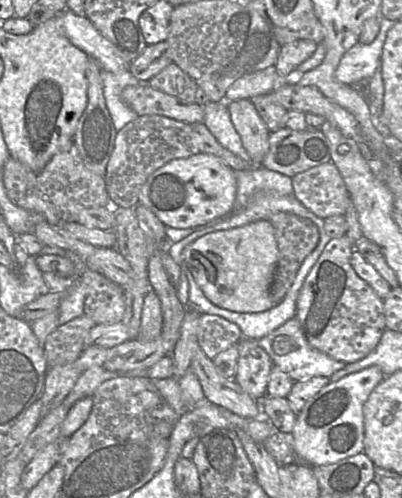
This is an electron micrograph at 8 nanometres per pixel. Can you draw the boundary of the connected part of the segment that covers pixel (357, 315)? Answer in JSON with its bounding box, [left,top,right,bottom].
[295,234,386,364]

